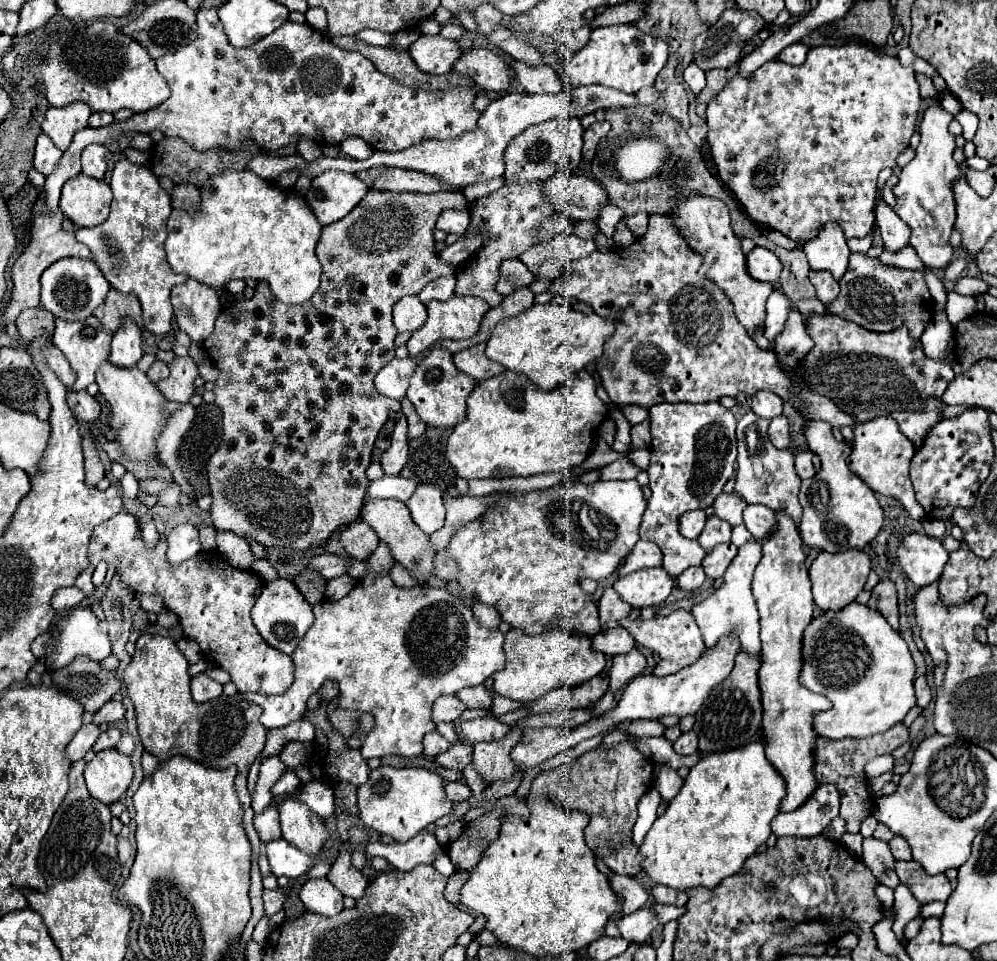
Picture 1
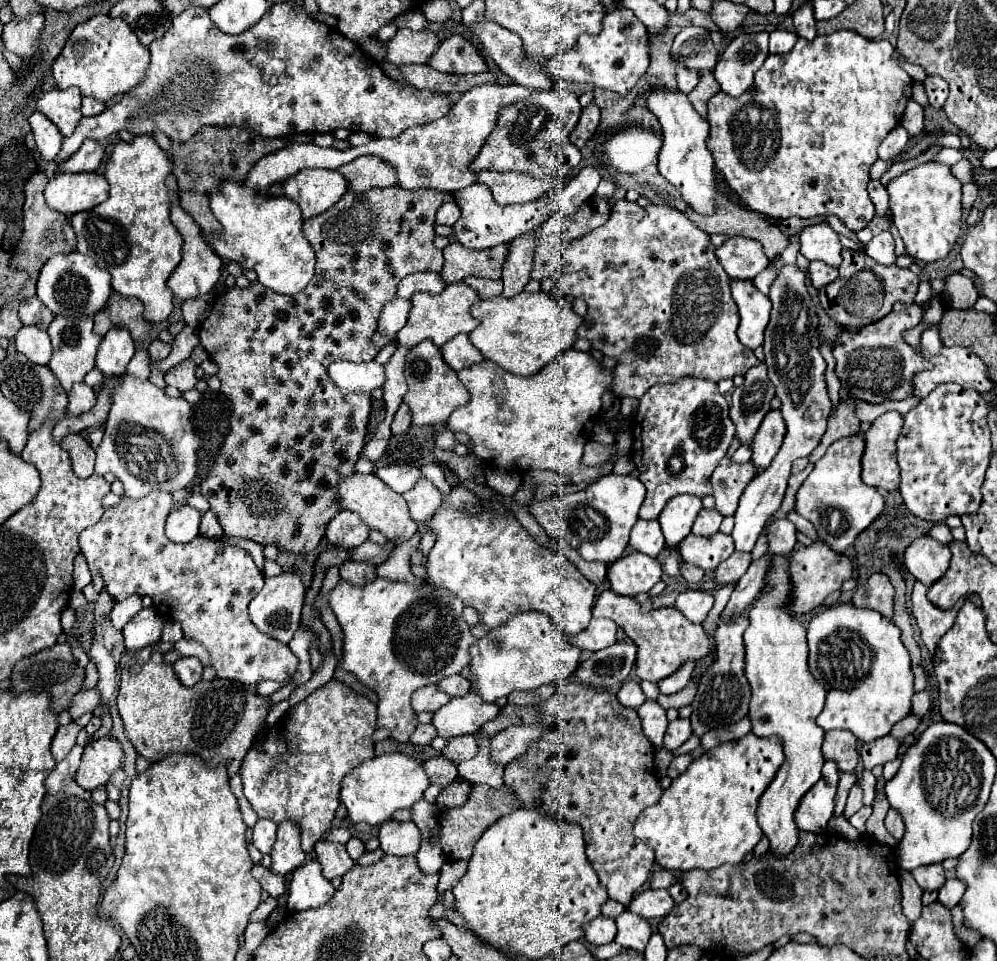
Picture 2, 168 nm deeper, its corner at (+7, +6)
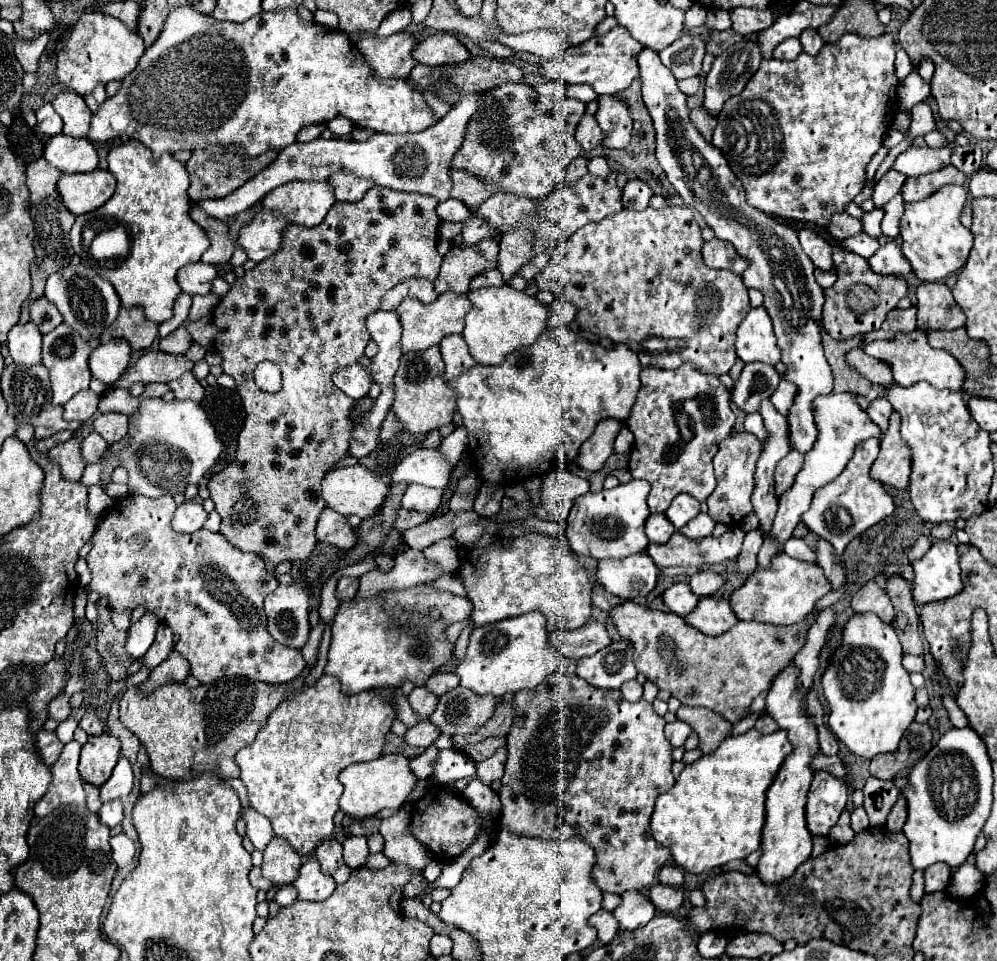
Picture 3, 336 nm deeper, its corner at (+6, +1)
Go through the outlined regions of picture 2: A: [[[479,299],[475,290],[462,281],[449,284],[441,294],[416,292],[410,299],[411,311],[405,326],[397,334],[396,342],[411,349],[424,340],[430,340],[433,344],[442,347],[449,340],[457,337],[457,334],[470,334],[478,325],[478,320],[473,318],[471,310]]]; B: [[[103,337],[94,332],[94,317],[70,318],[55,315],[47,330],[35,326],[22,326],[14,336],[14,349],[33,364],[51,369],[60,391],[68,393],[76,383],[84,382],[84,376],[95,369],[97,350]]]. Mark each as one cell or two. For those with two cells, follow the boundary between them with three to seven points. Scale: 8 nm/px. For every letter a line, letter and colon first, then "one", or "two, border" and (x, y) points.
A: one
B: two, border (47, 330), (52, 349), (48, 365)

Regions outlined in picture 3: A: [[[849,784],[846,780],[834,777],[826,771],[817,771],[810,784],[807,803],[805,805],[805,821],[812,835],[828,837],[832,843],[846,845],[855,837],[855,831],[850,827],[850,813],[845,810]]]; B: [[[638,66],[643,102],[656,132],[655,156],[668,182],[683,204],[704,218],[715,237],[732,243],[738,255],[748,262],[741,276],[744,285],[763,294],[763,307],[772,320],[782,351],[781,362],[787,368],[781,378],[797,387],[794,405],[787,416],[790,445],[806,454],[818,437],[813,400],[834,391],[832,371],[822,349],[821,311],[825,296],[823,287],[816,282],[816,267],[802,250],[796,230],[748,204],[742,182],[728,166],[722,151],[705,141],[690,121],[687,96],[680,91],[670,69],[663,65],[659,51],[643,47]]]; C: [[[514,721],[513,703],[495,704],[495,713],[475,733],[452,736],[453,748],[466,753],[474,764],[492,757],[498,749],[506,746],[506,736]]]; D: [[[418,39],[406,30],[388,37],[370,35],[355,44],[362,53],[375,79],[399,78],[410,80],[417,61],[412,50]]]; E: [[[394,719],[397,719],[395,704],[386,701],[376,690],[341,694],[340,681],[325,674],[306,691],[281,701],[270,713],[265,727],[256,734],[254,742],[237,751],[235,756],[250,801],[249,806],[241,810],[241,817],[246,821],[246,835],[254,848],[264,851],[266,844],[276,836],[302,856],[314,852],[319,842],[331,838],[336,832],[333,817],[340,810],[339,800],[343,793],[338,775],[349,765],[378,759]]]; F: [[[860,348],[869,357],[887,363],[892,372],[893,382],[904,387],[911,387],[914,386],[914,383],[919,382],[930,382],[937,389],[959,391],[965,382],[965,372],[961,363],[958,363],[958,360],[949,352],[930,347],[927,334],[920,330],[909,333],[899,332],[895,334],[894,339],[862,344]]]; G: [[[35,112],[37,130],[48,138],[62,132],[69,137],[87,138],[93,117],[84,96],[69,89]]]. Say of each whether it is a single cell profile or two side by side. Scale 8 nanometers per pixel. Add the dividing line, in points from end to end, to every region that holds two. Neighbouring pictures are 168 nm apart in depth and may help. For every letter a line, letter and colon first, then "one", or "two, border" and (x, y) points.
A: two, border (844, 810), (830, 828), (828, 836)
B: one
C: two, border (505, 736), (490, 736), (477, 742), (468, 742), (461, 750)
D: one
E: two, border (249, 806), (253, 806), (269, 821), (271, 830), (275, 835)
F: one
G: two, border (51, 103), (61, 118), (63, 131)

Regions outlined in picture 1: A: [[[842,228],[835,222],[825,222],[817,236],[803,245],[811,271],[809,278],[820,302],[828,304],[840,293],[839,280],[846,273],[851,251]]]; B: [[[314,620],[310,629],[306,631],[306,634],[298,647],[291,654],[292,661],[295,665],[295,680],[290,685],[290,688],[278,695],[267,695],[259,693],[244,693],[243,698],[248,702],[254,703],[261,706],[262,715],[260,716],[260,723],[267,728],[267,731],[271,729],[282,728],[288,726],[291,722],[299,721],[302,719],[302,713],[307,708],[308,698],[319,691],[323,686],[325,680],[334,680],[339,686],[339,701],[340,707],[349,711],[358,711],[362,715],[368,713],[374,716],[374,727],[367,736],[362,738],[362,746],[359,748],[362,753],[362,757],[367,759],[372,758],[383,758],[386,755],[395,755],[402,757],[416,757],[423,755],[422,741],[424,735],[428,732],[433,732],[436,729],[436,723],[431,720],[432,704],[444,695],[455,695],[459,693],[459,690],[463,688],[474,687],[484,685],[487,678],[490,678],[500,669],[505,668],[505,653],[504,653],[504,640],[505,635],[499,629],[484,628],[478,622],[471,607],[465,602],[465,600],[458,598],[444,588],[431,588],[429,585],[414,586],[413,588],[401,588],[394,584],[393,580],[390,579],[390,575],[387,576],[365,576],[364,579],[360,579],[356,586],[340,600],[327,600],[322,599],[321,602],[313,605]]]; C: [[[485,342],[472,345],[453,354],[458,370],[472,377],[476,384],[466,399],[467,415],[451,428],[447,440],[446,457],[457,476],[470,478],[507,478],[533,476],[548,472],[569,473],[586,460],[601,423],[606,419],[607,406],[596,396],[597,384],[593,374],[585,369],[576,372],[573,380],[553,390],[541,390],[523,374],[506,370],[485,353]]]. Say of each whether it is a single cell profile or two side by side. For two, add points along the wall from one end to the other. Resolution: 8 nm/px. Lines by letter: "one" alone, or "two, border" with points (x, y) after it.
A: two, border (811, 270), (826, 269), (838, 281)
B: one
C: two, border (504, 371), (490, 376), (476, 382)

